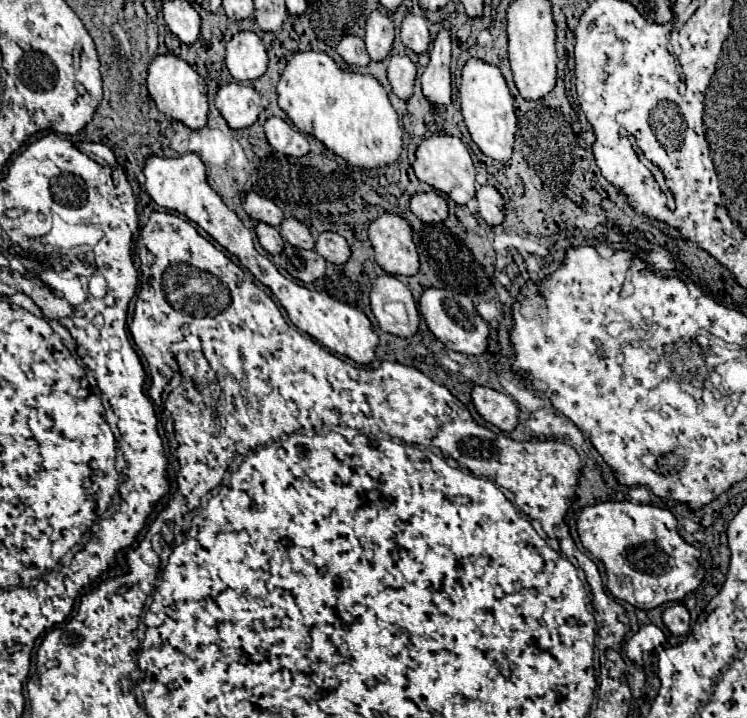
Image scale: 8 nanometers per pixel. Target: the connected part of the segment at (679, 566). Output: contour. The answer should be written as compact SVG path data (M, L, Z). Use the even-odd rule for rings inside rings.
M602 502L586 506L576 514L576 530L582 546L606 568L606 588L618 600L626 600L645 611L664 602L682 600L688 592L696 590L704 578L698 562L700 552L682 540L676 524L670 510L632 502Z

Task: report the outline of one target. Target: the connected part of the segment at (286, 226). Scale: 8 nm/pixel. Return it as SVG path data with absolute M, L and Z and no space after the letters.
M284 218L282 224L278 226L278 230L280 230L280 236L292 246L304 248L304 250L314 248L314 238L312 238L310 230L302 222L298 222L296 218Z

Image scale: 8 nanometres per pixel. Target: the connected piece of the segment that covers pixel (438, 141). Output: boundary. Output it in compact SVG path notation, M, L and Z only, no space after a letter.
M432 134L430 138L424 138L416 148L416 160L414 160L414 174L418 180L434 186L436 190L448 194L456 204L466 204L470 198L474 198L474 164L468 152L468 146L452 134Z

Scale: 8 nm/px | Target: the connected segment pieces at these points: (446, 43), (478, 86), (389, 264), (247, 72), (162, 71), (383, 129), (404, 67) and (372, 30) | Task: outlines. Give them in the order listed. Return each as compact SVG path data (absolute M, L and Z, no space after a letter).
M442 28L432 42L430 62L422 74L422 92L436 110L450 104L450 44L452 34Z
M470 58L462 70L462 82L458 92L460 92L462 116L472 140L486 156L502 162L508 160L512 156L512 144L518 120L514 114L514 98L506 86L500 68L478 58Z
M382 212L368 226L378 266L388 274L414 276L418 272L418 252L412 240L412 226L398 212Z
M242 30L226 44L226 66L232 78L246 82L260 78L268 68L264 40L250 30Z
M160 54L148 66L148 92L156 102L158 110L194 130L206 124L206 114L208 114L208 98L202 86L204 82L196 74L196 70L174 54Z
M296 52L278 82L278 106L290 116L290 120L298 126L298 130L312 134L314 138L322 140L328 150L346 158L356 168L374 168L396 162L402 150L402 130L398 126L398 116L388 100L384 86L370 74L350 72L336 64L332 56L326 52Z
M390 56L388 64L388 80L392 90L398 98L408 100L412 96L414 80L416 80L416 66L408 56Z
M384 8L374 10L366 20L366 50L372 60L384 60L394 42L394 22Z

